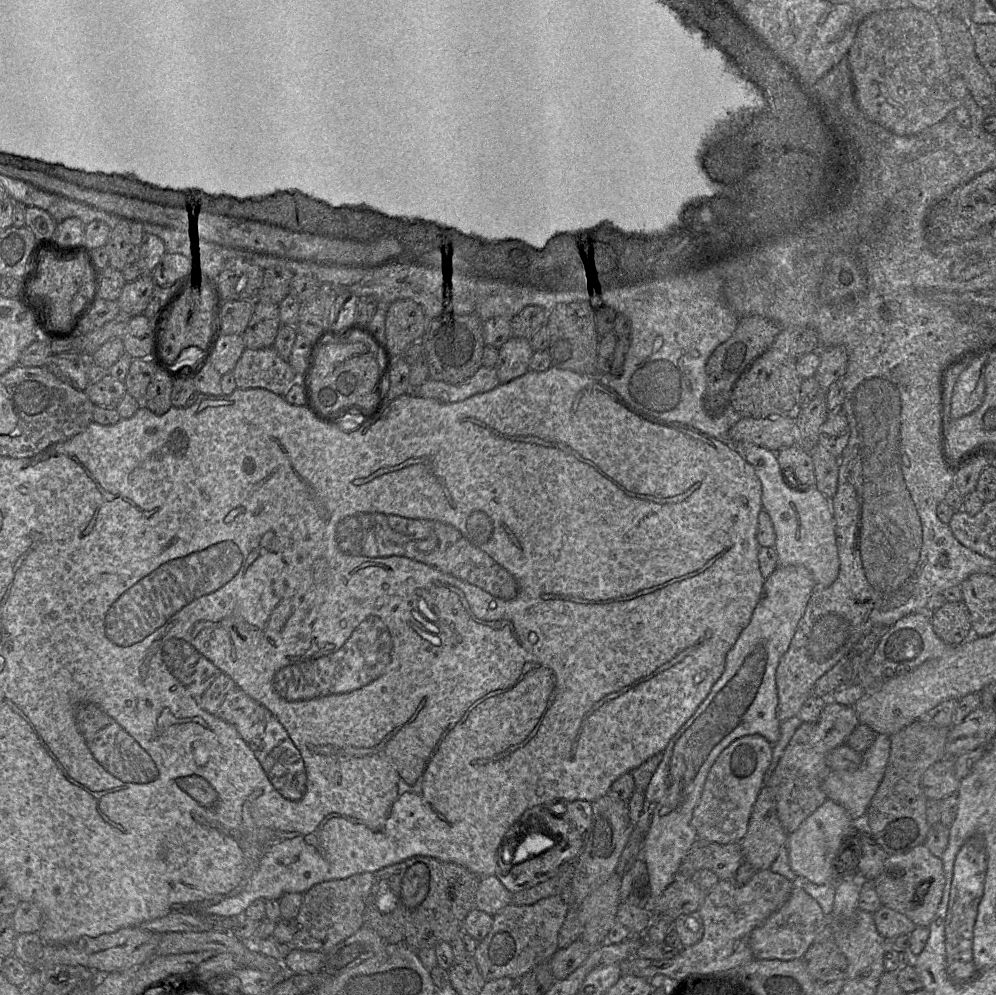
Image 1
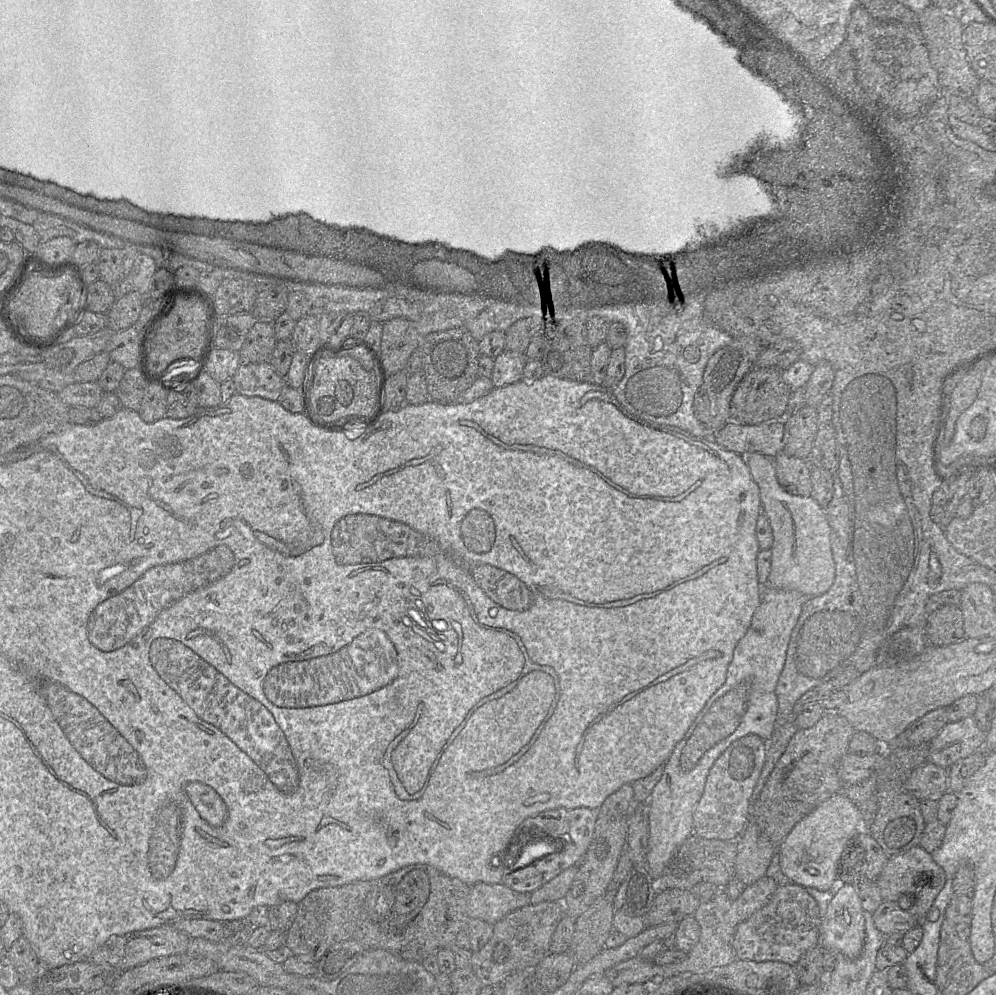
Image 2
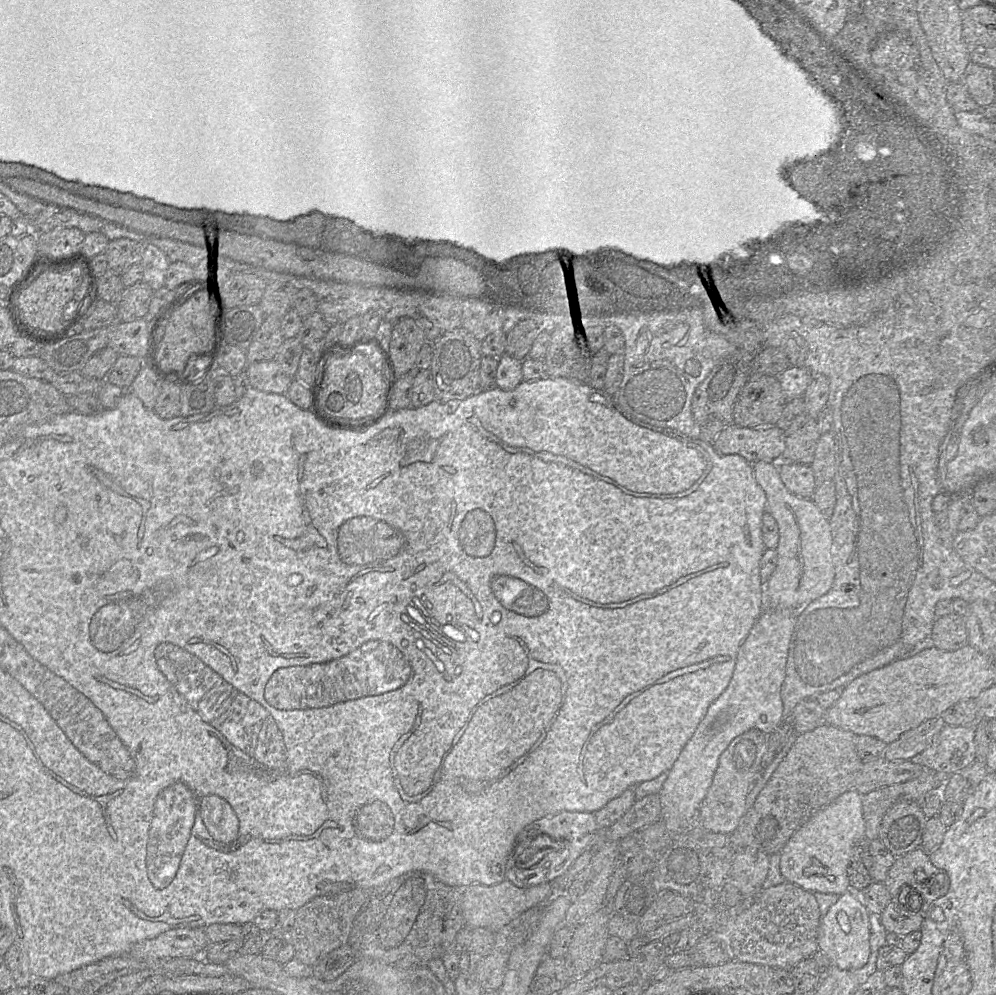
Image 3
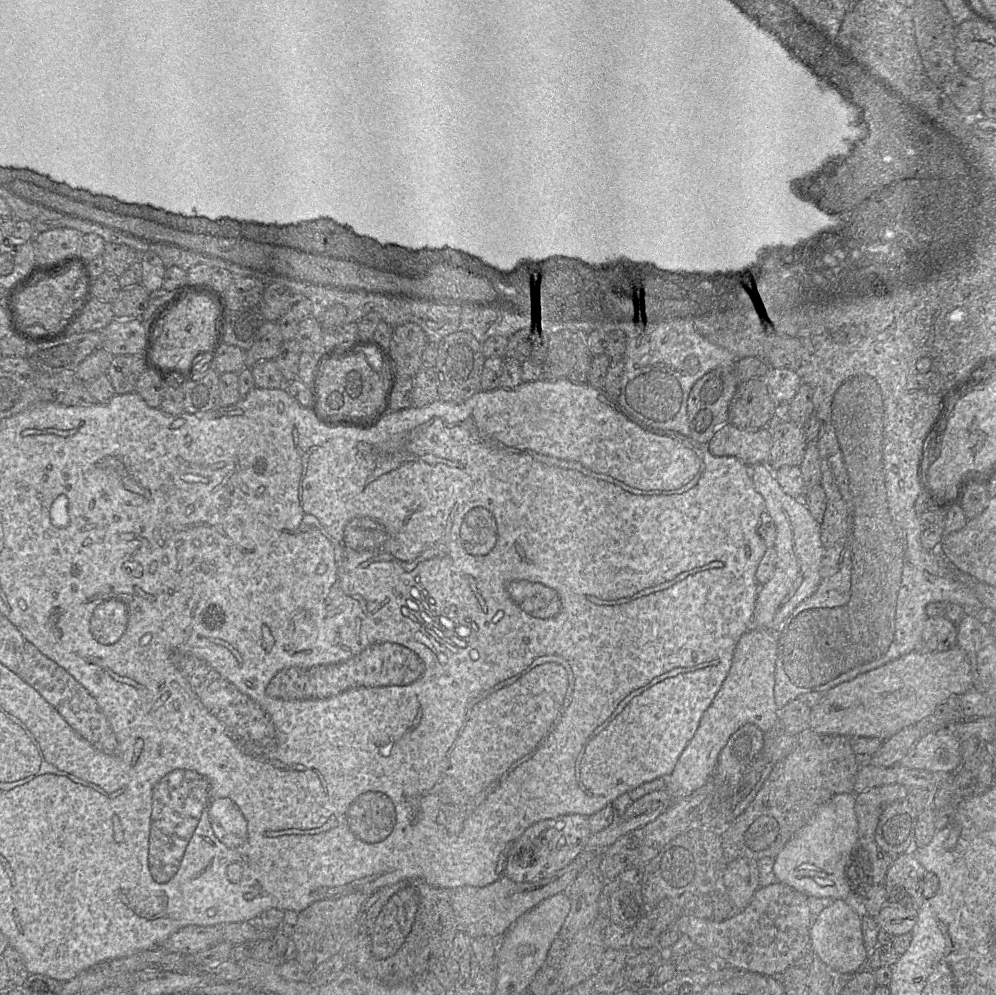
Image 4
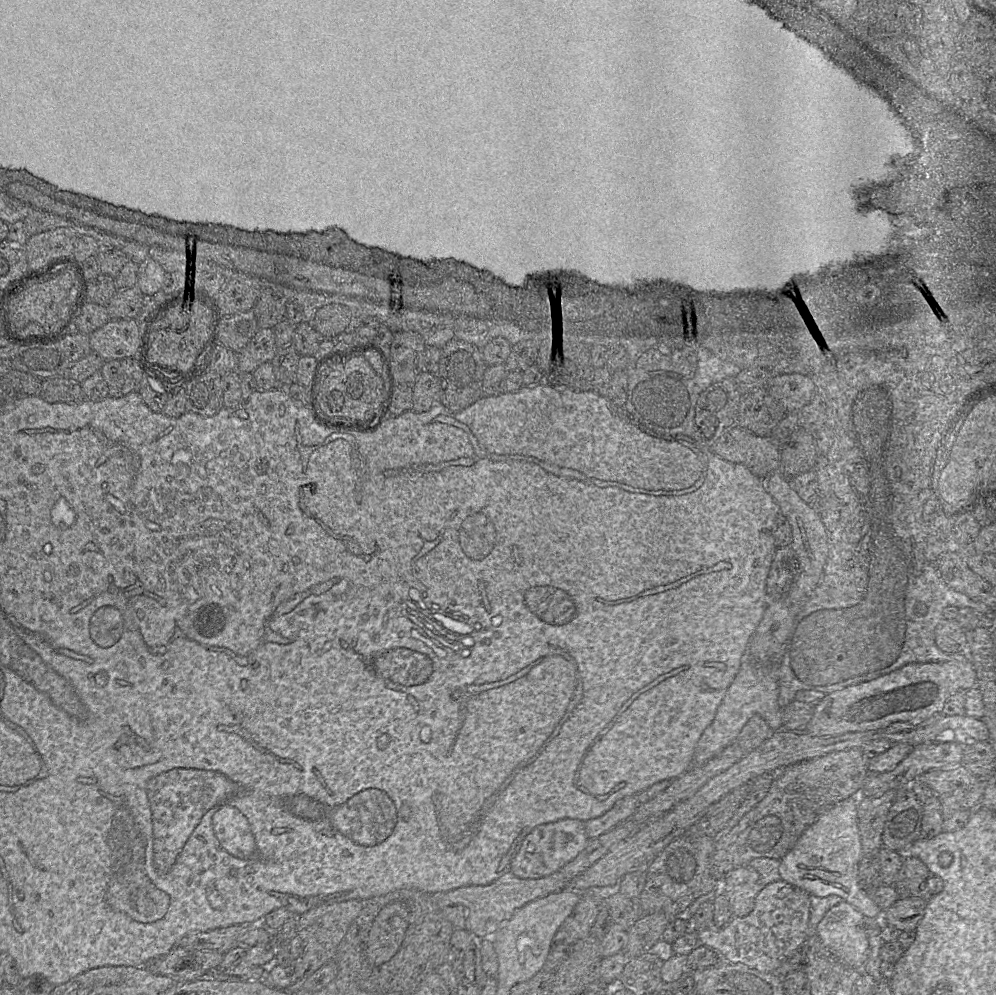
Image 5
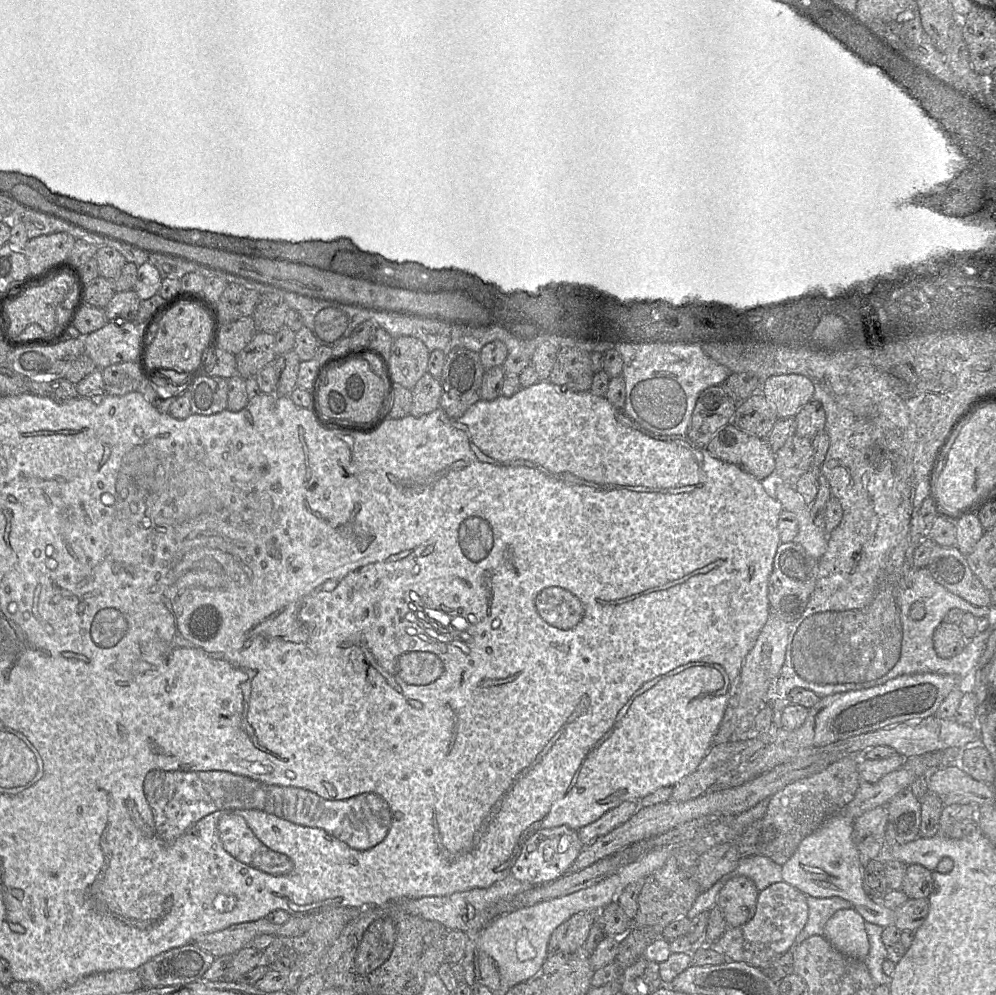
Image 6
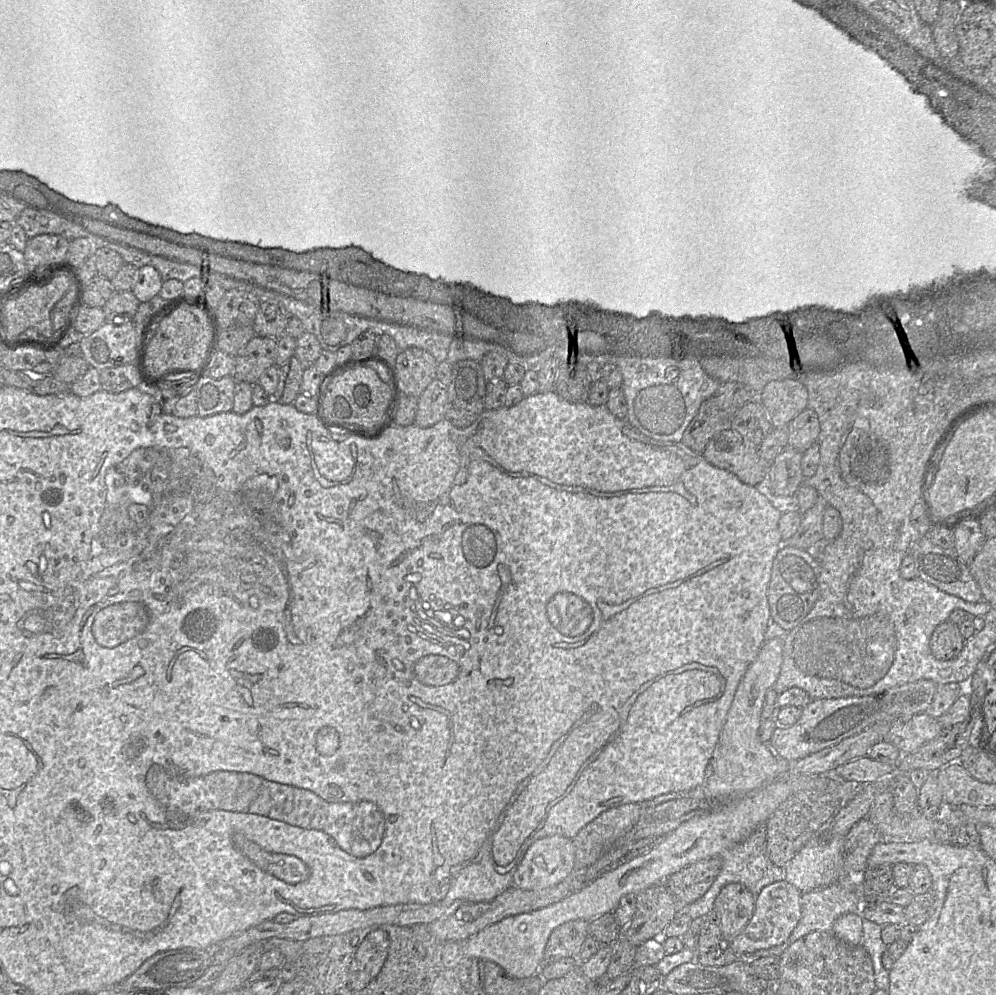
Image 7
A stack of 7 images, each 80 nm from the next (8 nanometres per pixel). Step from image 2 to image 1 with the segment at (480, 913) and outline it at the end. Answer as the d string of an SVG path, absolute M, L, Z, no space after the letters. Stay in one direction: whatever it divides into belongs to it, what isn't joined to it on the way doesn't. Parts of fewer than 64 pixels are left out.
M496 876L482 877L476 892L476 909L490 915L512 904L510 892Z

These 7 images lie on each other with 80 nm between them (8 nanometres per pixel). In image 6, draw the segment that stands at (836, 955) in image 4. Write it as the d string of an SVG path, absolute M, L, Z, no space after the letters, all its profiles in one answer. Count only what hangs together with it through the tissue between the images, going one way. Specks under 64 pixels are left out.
M852 907L836 911L824 927L824 937L844 955L864 960L870 951L864 918Z

